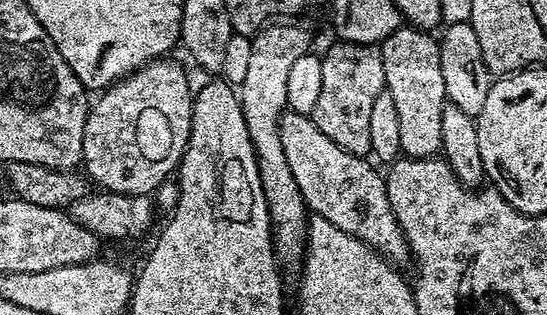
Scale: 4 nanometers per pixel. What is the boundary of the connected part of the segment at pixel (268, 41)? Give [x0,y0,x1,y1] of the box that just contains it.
[240,20,311,271]

